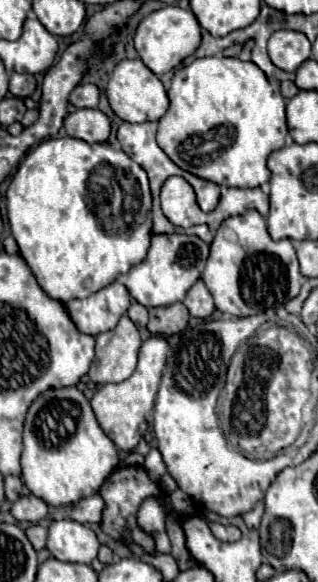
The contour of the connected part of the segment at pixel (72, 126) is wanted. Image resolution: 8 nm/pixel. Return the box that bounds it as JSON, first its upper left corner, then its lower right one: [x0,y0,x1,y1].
[64,110,110,142]

